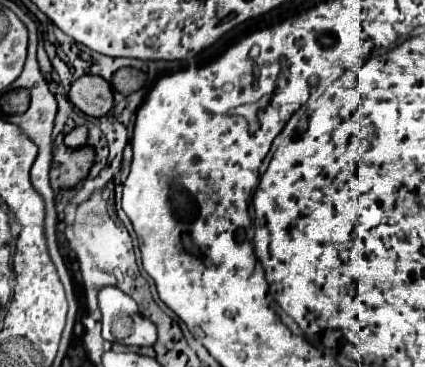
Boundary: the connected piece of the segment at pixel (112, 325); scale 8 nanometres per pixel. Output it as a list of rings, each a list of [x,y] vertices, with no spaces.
[[[114,285],[98,291],[98,307],[102,311],[102,337],[124,345],[152,345],[156,341],[156,325],[146,319],[136,301]]]

